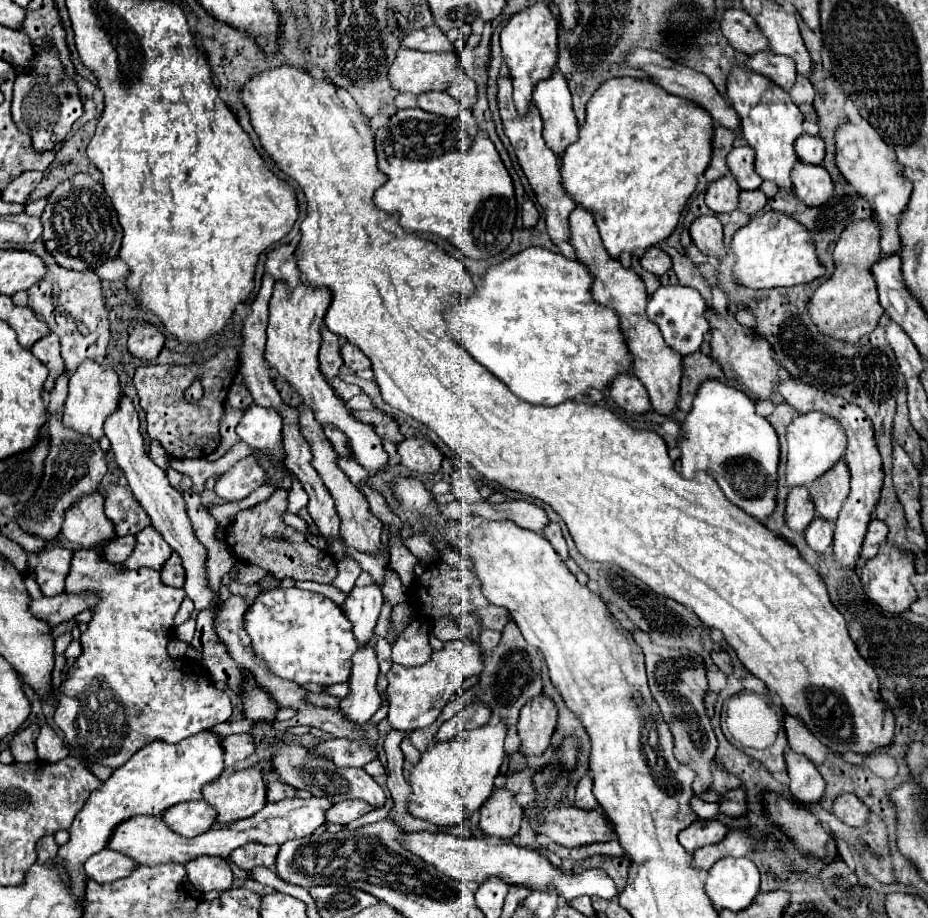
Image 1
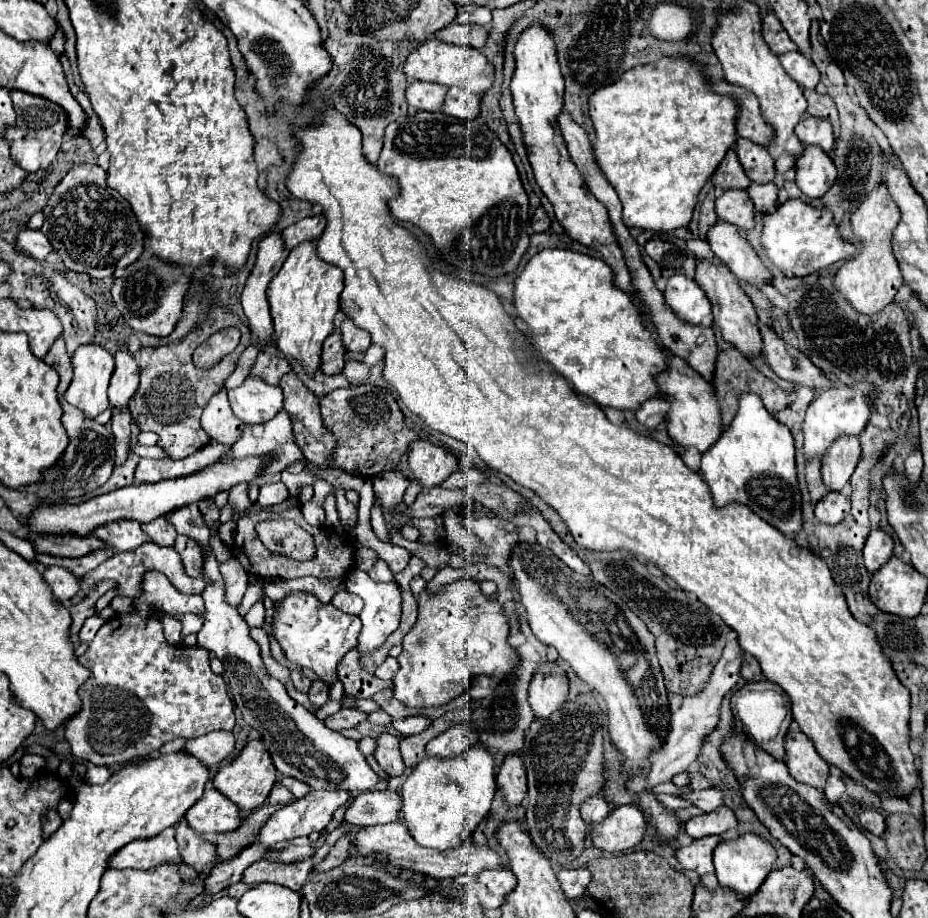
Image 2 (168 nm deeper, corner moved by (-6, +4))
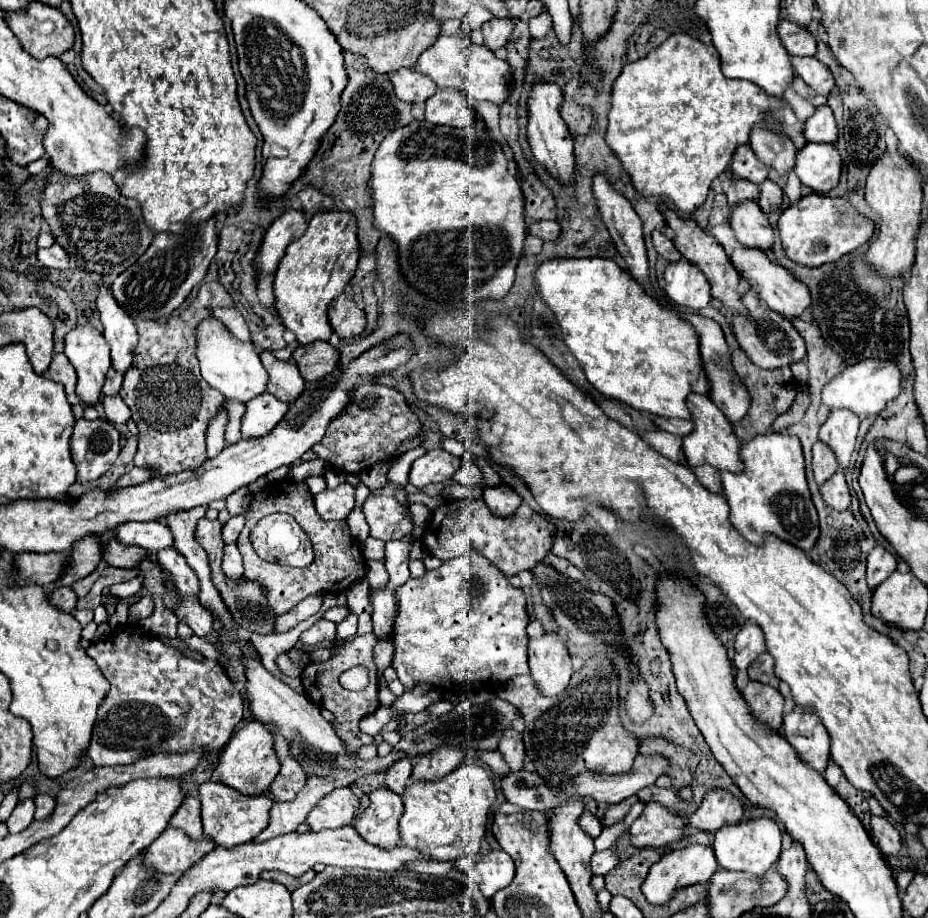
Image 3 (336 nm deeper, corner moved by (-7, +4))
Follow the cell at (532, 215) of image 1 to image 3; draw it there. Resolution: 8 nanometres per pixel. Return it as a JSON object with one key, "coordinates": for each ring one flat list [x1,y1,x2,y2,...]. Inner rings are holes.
{"coordinates":[[543,220,543,222,535,222,529,232,541,240,557,240,559,234,561,234,561,226,557,222,549,222,549,220]]}

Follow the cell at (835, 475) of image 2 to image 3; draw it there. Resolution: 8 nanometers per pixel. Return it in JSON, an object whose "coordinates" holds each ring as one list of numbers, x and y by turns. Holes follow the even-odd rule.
{"coordinates":[[837,408,837,410,831,410,827,420,821,424,819,440,825,442,827,446,831,446,831,450,835,450,835,456,839,458,841,468,845,468,851,460,859,422,861,422,861,418,857,414,853,414,851,410]]}

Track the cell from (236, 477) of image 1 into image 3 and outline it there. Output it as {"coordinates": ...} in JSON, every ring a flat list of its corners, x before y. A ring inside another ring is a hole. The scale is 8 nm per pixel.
{"coordinates":[[263,392,247,402,247,412,243,416,241,432,245,438,257,438,269,434,277,424,279,418,287,412,287,402,275,398,269,392]]}

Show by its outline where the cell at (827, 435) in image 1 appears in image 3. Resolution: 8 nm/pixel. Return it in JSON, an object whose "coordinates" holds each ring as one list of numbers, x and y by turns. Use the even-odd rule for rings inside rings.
{"coordinates":[[865,358,853,366,847,366,839,376,835,376,825,388,823,388,823,408,849,408,861,418,865,416,877,416,889,400,897,398,901,392,901,372,899,368,889,360,877,360,877,358]]}

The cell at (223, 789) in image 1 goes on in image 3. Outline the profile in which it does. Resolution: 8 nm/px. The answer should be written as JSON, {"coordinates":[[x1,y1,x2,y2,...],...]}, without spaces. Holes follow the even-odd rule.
{"coordinates":[[253,720,233,734,233,738,229,740,229,744,225,746,225,750,221,754,215,774,217,774,219,782,251,796,251,794,263,794,271,786,275,776,279,774,279,768,281,768,281,764,277,760,275,748,273,748,271,732,261,722]]}

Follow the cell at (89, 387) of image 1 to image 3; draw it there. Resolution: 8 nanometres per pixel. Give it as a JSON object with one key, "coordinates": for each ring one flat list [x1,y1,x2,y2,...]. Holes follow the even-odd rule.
{"coordinates":[[91,324,75,326,65,336,65,356,77,370,77,394,83,404,99,402,103,378,111,366,105,336]]}

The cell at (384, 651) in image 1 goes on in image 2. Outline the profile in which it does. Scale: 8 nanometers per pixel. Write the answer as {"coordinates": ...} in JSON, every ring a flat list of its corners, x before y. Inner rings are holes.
{"coordinates":[[386,658,386,662,384,662,382,666,378,666,378,670,376,670,374,674,376,674,378,678,382,678,382,680,392,680,394,674,396,674,396,670,398,670,396,658]]}

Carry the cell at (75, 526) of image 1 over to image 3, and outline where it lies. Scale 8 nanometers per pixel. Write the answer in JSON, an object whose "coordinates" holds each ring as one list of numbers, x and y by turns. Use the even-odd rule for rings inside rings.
{"coordinates":[[149,520,149,522,125,522,123,526,115,528,115,536,119,542,129,546,139,546,145,550,151,550,153,554,171,548,173,546,173,534,167,524,161,520]]}

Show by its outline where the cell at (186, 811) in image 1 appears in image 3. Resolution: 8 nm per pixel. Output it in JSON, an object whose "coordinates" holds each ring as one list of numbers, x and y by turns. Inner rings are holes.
{"coordinates":[[209,780,199,786,199,798,201,798,203,832,207,836,211,836,223,848,235,848,239,844,253,840,269,824,269,810,273,806,273,802,269,798,265,798,263,794,247,796,227,784]]}

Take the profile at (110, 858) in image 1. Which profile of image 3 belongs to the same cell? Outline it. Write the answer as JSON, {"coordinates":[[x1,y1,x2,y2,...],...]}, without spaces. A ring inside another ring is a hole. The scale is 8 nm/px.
{"coordinates":[[165,828,163,834,145,850,143,862,145,866,155,866,157,870,165,870,167,874,185,872,215,846,217,844,209,836,205,836,203,840,191,840,179,828]]}

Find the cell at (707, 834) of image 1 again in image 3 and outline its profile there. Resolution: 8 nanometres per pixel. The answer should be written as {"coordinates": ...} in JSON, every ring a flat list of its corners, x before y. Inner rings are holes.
{"coordinates":[[715,788,705,794,697,812,689,816,689,826,703,832,717,832,723,824,739,822,743,812,743,804,731,792]]}

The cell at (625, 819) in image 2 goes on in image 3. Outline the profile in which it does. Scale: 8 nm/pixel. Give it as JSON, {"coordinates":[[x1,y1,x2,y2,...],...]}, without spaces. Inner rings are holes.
{"coordinates":[[649,802,629,828,629,840,637,848,665,848,685,838,685,820,671,814,659,802]]}

